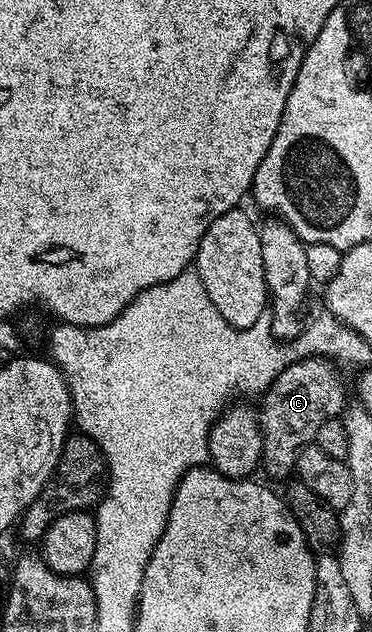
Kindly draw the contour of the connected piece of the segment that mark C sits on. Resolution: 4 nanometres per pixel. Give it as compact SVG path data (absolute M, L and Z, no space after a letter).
M311 356L304 360L297 360L293 364L288 364L277 376L277 379L265 389L263 393L265 401L259 404L261 438L263 440L261 462L264 471L269 471L273 476L285 476L288 472L290 475L297 467L299 454L306 446L316 441L319 426L323 426L325 420L340 417L346 411L345 388L341 385L336 370L338 371L328 359Z

